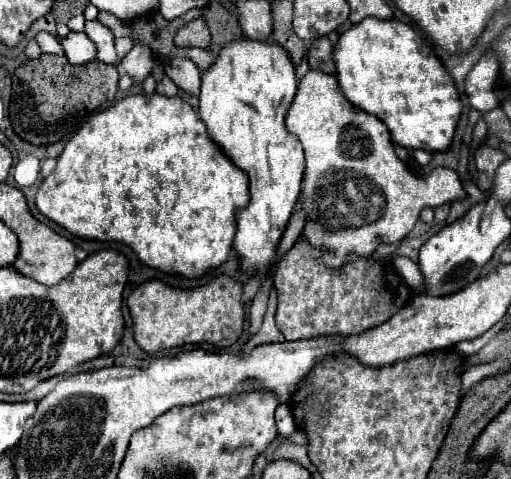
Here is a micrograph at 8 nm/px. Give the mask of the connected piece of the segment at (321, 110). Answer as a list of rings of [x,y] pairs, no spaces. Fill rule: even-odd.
[[[309,71],[301,81],[297,95],[285,115],[285,127],[289,133],[297,135],[305,151],[305,175],[301,181],[301,195],[297,209],[305,213],[305,225],[299,239],[311,243],[311,247],[321,251],[321,261],[329,269],[339,269],[351,255],[365,257],[373,255],[375,249],[385,243],[399,243],[419,221],[419,213],[425,207],[439,207],[443,203],[463,201],[467,193],[453,169],[435,167],[427,177],[413,175],[393,149],[387,127],[371,113],[351,105],[343,95],[339,95],[337,79],[321,71]]]

